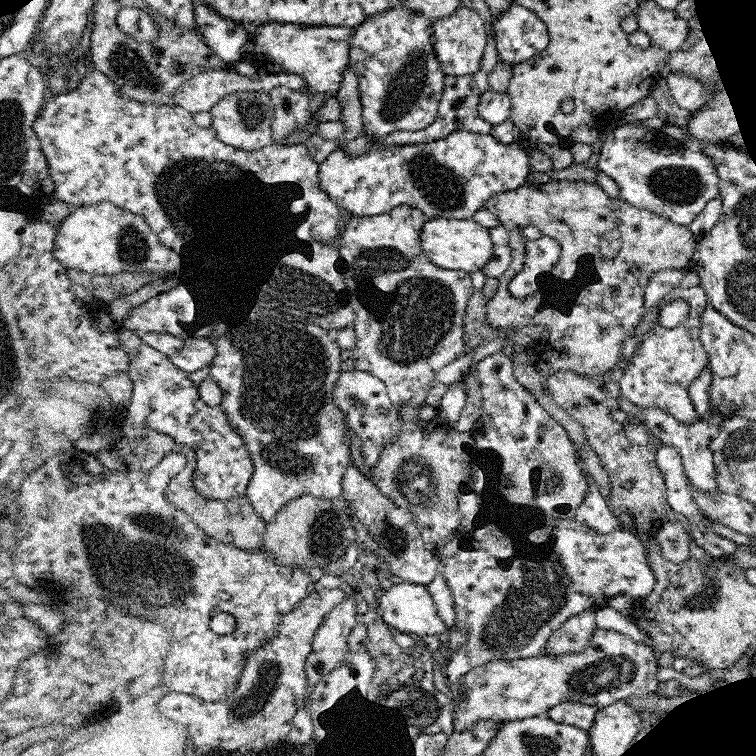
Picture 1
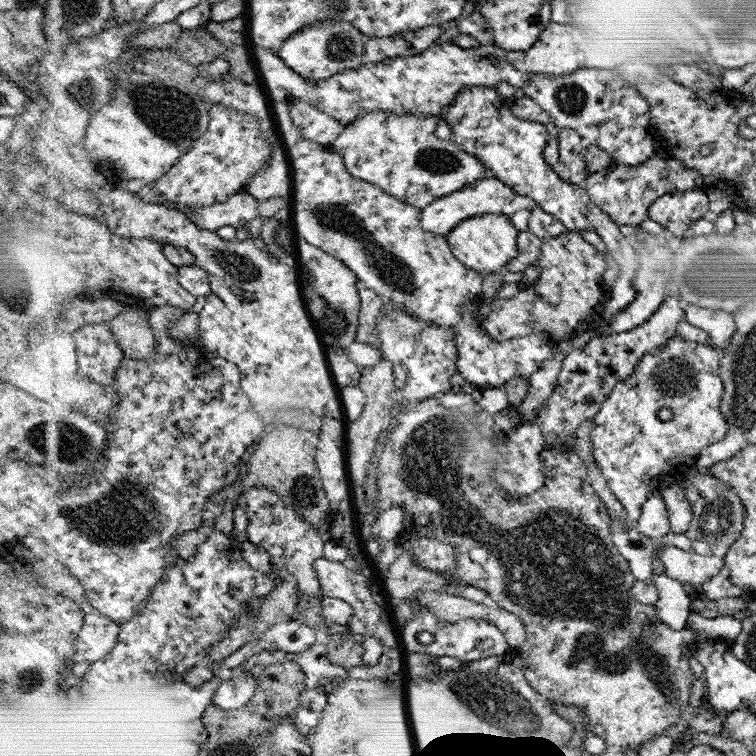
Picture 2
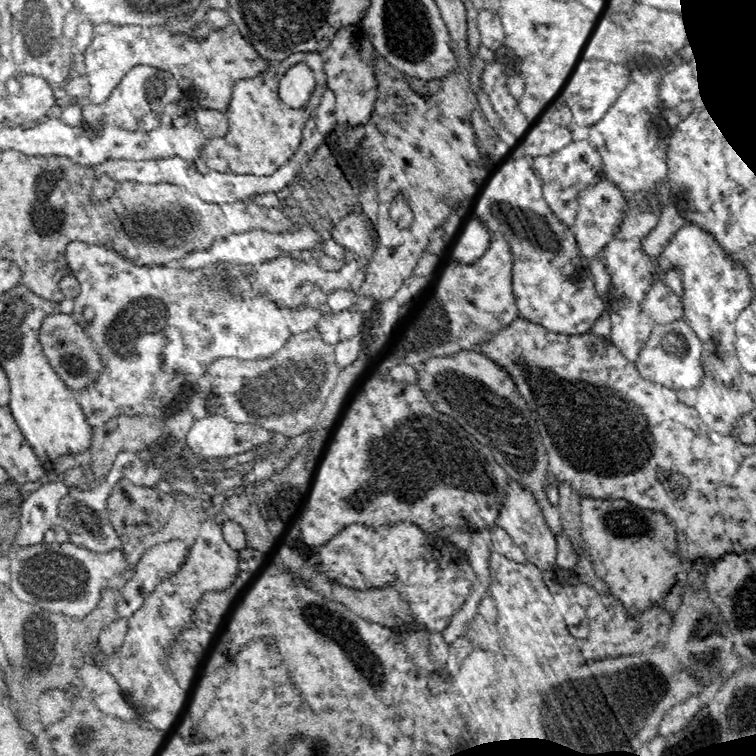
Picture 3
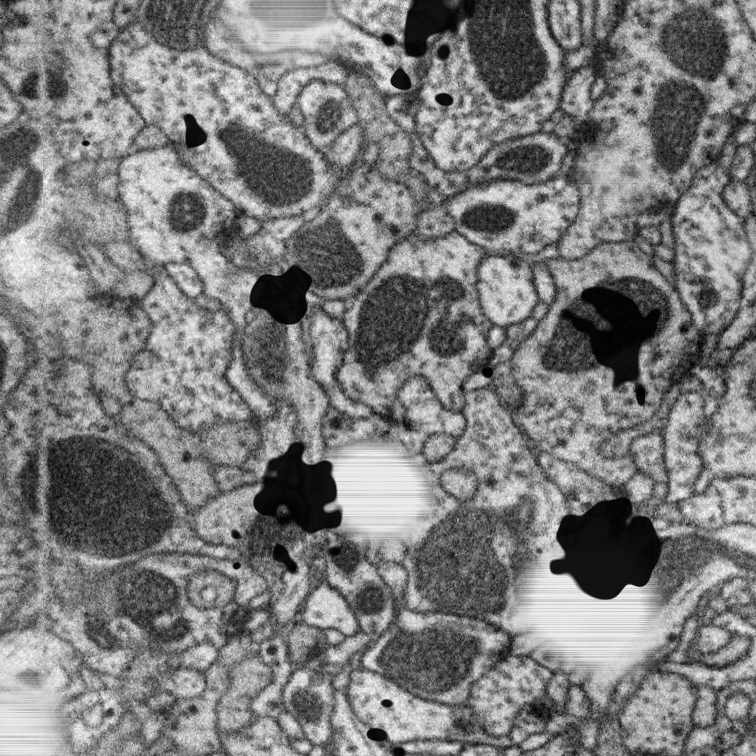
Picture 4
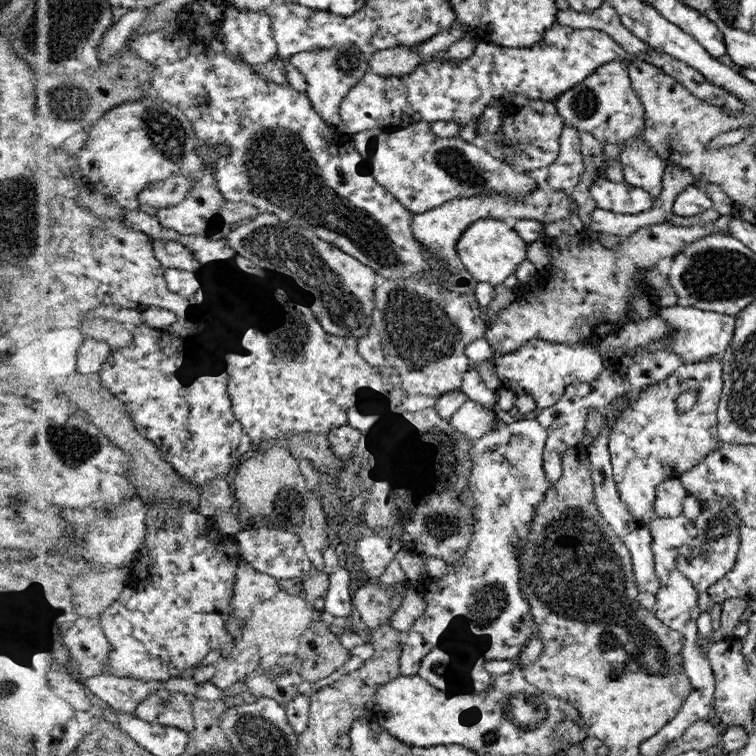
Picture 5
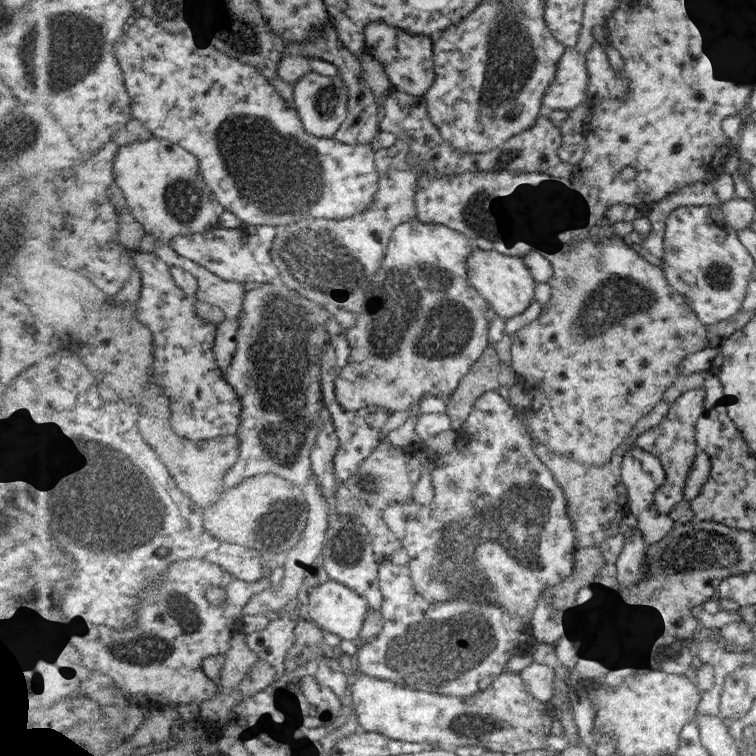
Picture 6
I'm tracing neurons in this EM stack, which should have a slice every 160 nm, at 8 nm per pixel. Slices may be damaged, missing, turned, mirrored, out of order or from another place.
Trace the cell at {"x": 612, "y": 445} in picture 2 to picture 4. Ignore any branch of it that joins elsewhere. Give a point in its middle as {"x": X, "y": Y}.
{"x": 684, "y": 466}

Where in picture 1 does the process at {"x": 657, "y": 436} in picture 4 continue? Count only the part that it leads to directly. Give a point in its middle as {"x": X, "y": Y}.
{"x": 693, "y": 443}

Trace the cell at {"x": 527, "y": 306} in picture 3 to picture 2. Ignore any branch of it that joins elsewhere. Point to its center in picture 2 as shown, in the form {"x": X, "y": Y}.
{"x": 399, "y": 152}

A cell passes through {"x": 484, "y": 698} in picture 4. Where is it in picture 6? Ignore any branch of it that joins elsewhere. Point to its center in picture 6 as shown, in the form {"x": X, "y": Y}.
{"x": 539, "y": 679}

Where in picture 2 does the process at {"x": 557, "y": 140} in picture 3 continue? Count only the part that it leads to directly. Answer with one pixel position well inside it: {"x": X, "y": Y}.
{"x": 572, "y": 166}

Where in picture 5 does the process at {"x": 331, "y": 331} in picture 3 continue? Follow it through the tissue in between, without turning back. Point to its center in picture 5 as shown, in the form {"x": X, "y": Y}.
{"x": 473, "y": 421}

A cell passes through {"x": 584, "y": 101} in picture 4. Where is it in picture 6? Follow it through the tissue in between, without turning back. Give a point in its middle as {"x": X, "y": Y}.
{"x": 571, "y": 88}

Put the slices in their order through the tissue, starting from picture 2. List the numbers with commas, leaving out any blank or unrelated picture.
2, 5, 3, 1, 6, 4

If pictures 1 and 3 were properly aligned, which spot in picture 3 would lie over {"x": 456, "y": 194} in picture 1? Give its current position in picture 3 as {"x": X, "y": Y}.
{"x": 486, "y": 212}

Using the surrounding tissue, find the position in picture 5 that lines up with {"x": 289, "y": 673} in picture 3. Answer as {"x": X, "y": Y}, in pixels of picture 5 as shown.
{"x": 96, "y": 515}

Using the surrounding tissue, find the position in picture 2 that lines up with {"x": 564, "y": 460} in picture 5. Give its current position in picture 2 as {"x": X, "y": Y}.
{"x": 554, "y": 462}

